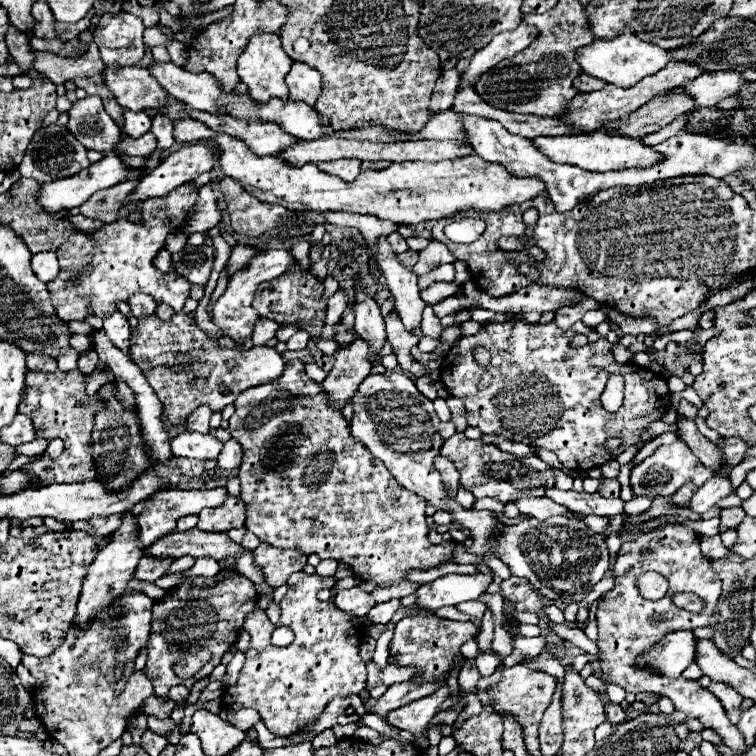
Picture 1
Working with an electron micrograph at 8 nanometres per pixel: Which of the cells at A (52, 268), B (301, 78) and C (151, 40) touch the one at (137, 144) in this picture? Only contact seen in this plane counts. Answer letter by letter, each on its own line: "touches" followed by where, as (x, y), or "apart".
A: apart
B: apart
C: apart

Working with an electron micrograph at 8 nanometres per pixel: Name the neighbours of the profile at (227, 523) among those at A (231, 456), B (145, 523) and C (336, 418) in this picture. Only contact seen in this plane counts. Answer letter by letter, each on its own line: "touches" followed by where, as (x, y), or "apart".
A: apart
B: touches (215, 506)
C: touches (245, 509)

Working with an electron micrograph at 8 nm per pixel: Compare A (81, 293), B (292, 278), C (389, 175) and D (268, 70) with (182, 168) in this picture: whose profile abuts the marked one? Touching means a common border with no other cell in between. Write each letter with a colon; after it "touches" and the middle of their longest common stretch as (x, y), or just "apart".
A: touches (158, 197)
B: apart
C: touches (218, 153)
D: apart

